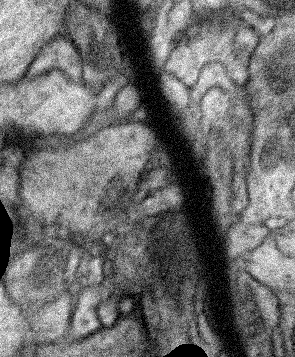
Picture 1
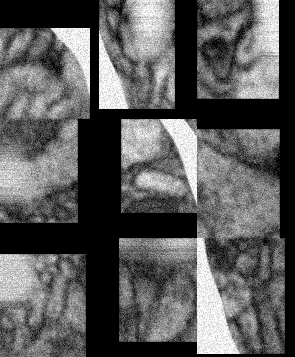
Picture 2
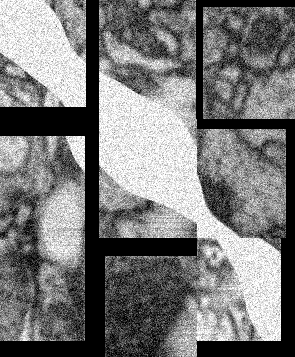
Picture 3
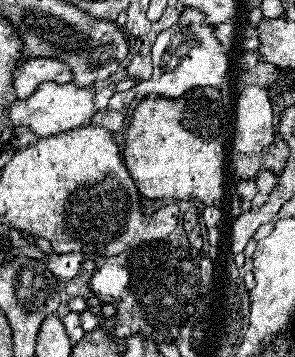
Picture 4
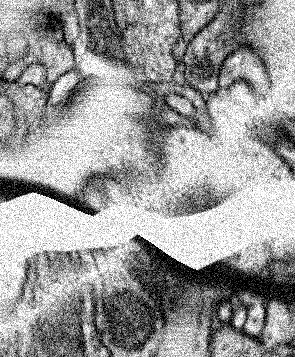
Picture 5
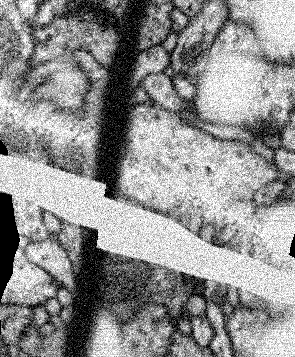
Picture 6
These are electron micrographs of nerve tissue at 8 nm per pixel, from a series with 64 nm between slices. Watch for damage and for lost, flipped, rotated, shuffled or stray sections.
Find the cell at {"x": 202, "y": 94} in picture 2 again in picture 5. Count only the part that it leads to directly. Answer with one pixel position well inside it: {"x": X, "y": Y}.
{"x": 182, "y": 105}

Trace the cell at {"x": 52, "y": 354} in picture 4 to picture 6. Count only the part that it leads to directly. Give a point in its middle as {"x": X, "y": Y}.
{"x": 246, "y": 331}

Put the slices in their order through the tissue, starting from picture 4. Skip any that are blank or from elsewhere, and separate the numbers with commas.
4, 3, 5, 1, 6, 2

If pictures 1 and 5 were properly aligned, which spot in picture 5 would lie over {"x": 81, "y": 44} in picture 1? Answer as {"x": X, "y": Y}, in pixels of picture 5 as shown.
{"x": 218, "y": 58}

